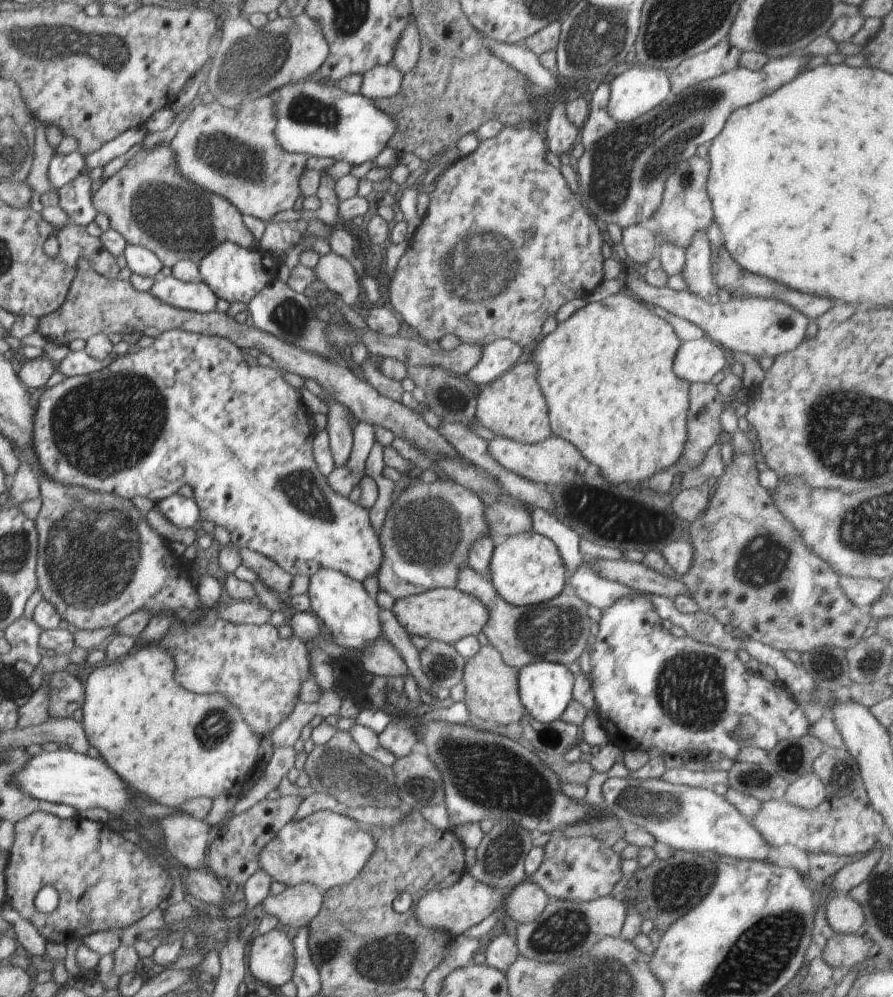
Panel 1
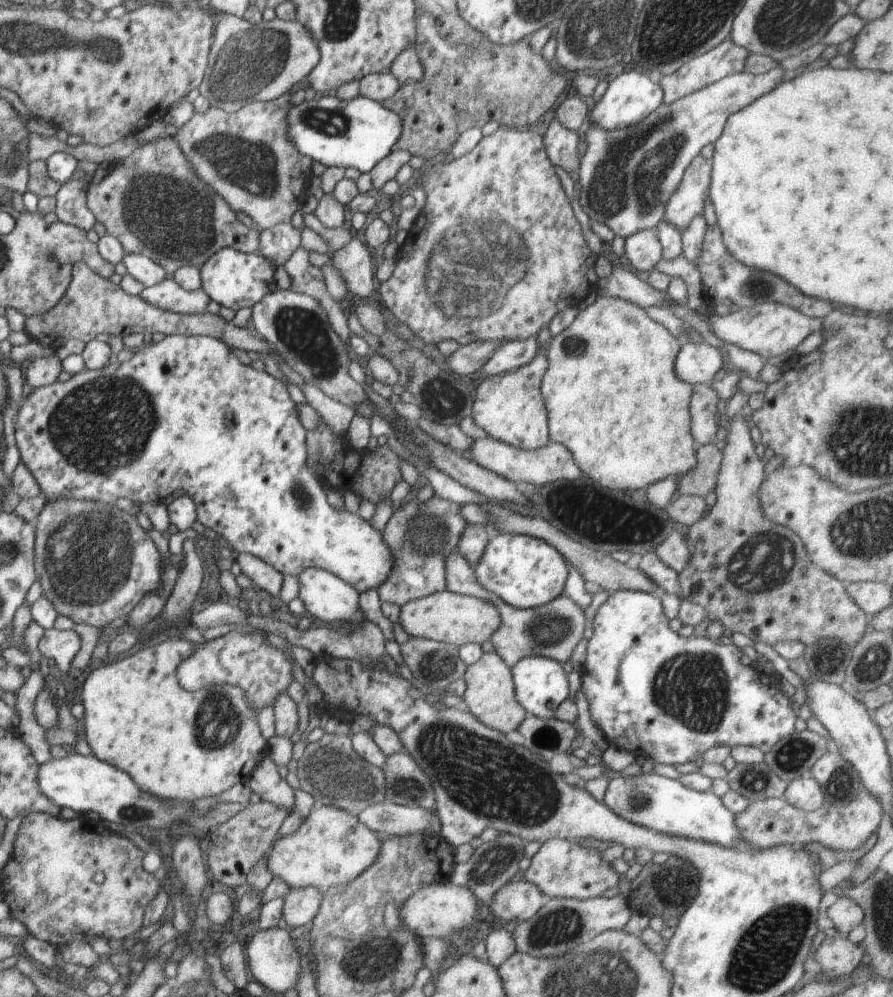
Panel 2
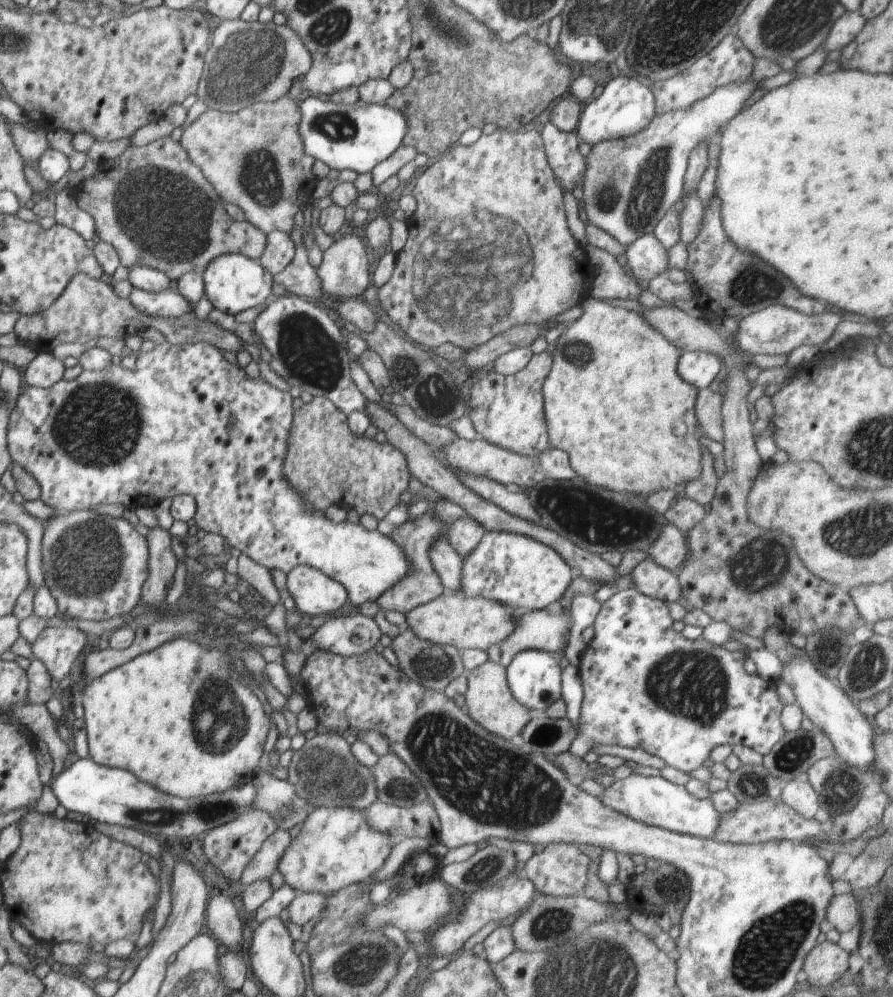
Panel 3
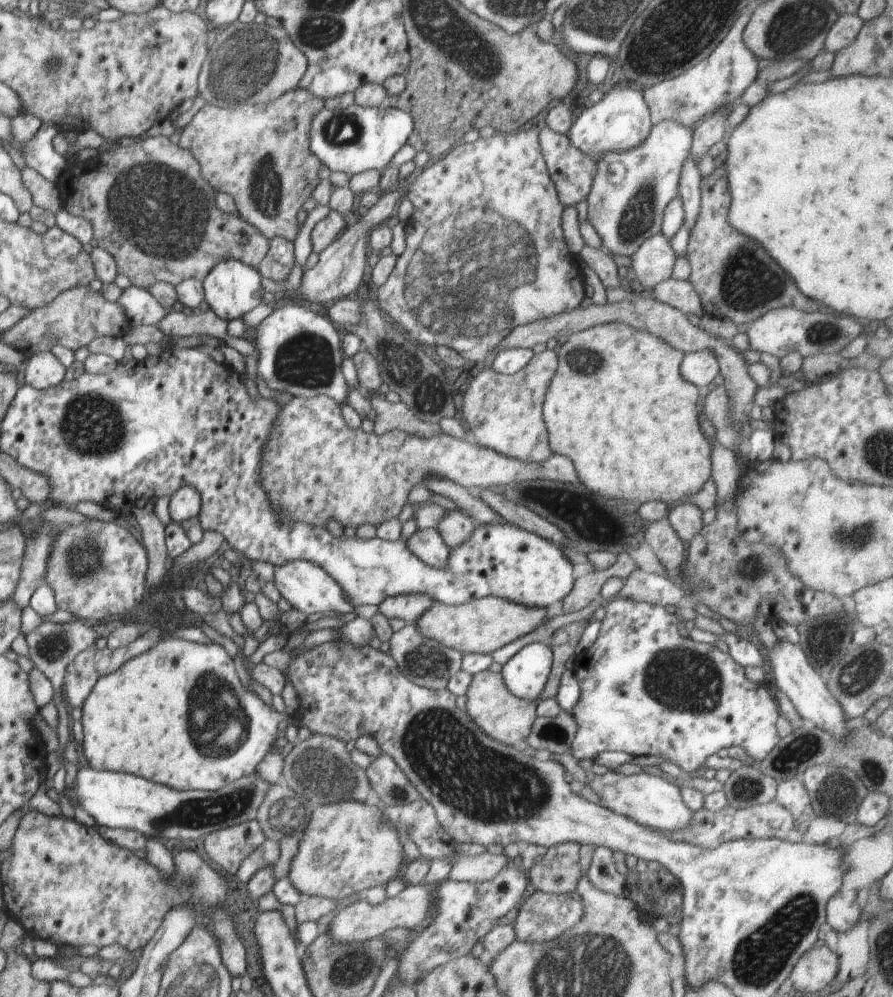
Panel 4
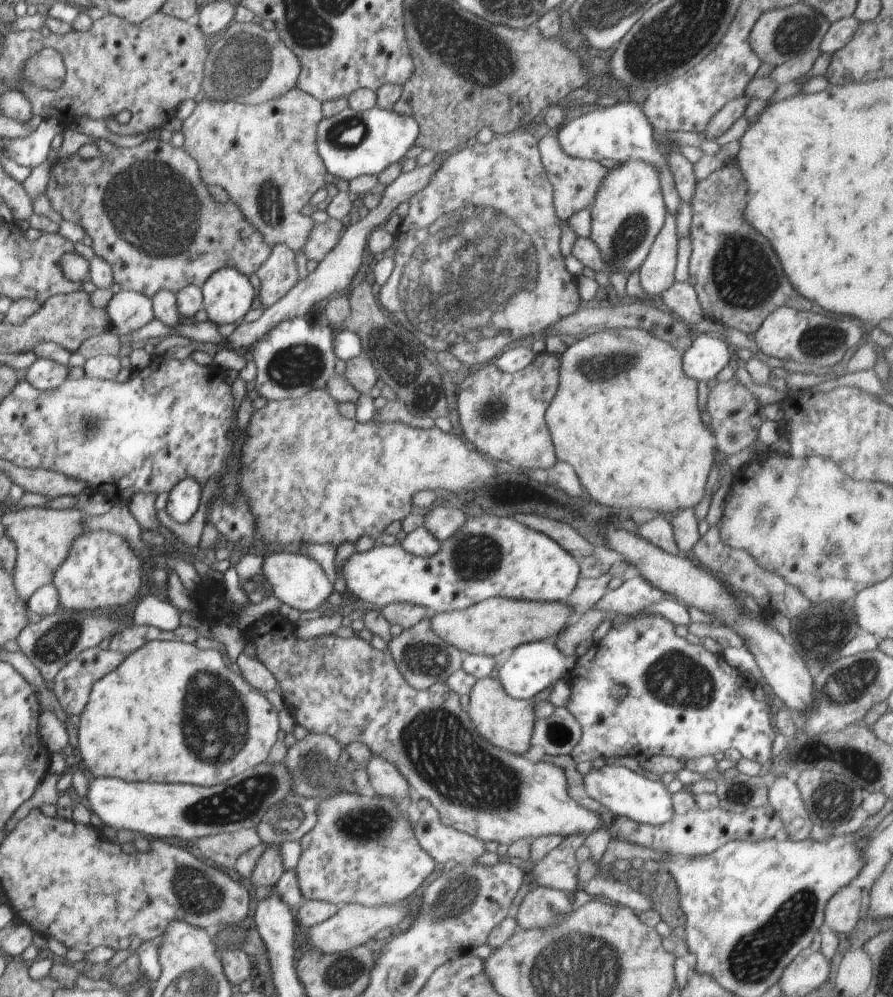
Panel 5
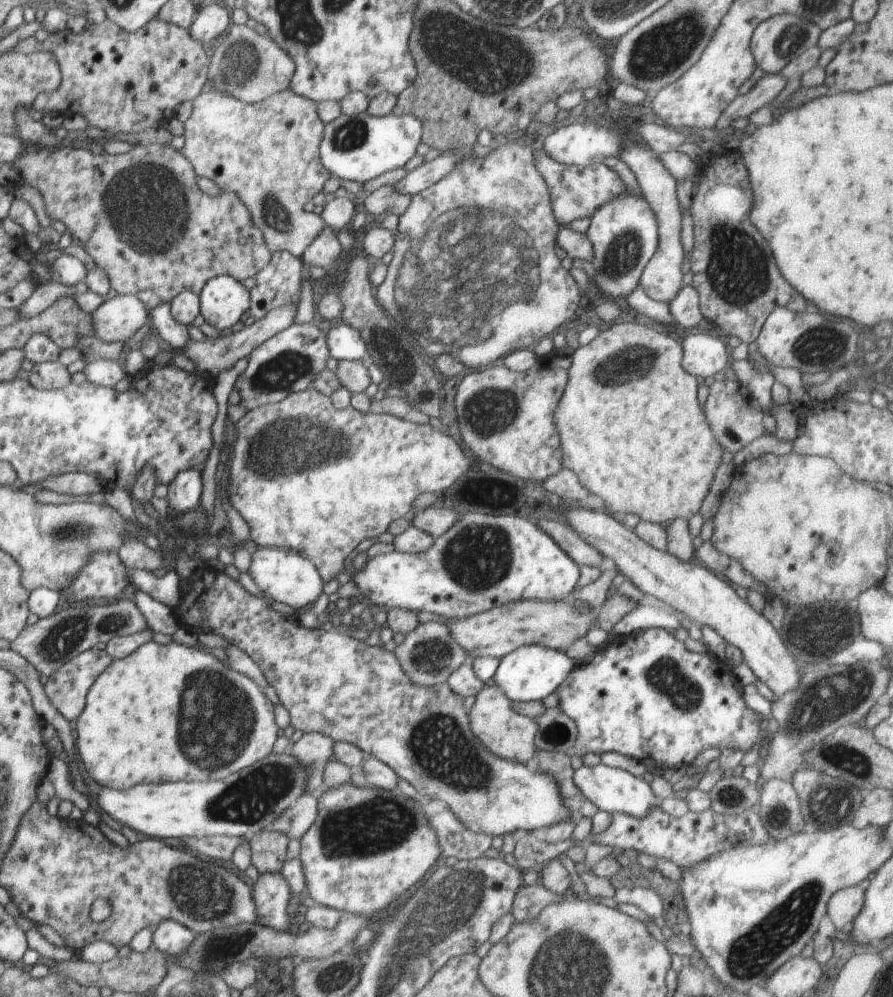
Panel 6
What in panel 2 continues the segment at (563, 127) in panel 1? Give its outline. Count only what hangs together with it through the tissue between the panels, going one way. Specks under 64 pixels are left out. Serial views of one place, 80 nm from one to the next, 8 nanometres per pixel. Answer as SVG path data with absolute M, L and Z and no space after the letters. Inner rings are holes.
M558 119L550 122L543 136L547 157L553 166L558 166L568 173L576 173L581 165L581 155L578 154L580 136L577 131L564 128Z

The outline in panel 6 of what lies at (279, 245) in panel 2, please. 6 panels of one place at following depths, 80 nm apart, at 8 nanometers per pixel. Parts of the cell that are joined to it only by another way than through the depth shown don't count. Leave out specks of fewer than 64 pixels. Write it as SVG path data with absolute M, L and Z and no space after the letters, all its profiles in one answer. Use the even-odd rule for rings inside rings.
M290 251L271 253L270 262L256 274L256 285L249 290L251 315L261 321L271 310L298 305L305 267Z

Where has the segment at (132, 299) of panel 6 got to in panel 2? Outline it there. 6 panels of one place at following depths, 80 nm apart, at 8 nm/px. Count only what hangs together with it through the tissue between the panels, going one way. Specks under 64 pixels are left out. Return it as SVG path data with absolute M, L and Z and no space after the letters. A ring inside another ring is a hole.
M166 278L156 286L142 289L140 296L155 307L183 315L202 314L210 300L203 289L187 291L174 279Z

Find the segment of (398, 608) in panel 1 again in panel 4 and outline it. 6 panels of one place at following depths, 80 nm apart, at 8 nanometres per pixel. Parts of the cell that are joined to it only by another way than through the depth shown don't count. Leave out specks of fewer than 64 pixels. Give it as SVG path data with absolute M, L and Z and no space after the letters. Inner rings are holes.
M484 597L461 605L434 603L419 619L417 627L428 637L466 653L491 655L520 636L534 632L548 616L546 607L529 607L498 597Z

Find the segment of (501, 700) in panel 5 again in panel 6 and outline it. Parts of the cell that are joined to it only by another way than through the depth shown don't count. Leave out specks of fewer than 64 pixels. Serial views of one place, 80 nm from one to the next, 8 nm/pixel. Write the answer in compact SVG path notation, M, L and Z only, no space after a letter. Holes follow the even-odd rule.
M496 684L483 687L475 698L475 703L469 712L471 731L484 748L498 758L515 763L527 764L536 758L538 748L535 743L537 724L528 715L515 711L506 693Z

